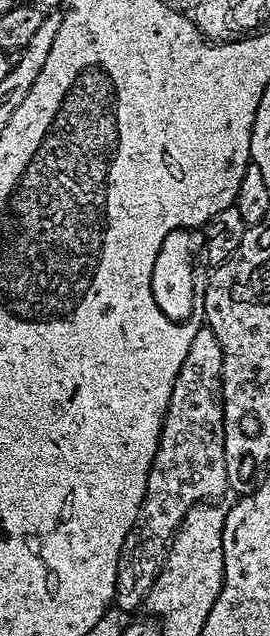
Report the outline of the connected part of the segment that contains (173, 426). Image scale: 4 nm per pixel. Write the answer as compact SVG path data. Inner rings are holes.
M205 325L199 326L196 337L192 337L192 349L180 365L176 385L172 385L172 397L168 401L166 416L162 422L162 432L158 442L158 452L148 473L148 485L144 501L138 510L138 520L128 533L126 544L118 558L116 573L116 593L114 603L122 611L134 611L146 602L146 595L152 589L156 577L162 572L170 543L178 528L182 526L188 509L198 503L217 500L217 495L227 494L226 462L224 461L224 409L222 408L222 350L216 333Z

